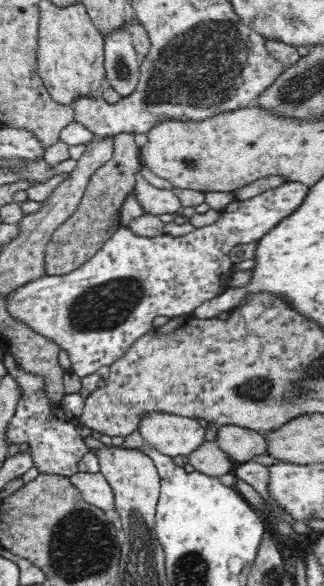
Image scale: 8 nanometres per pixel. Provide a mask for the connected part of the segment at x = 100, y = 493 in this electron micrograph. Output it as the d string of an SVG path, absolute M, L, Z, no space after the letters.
M79 470L70 475L70 478L87 503L99 506L105 511L115 509L113 488L100 471L89 473Z

